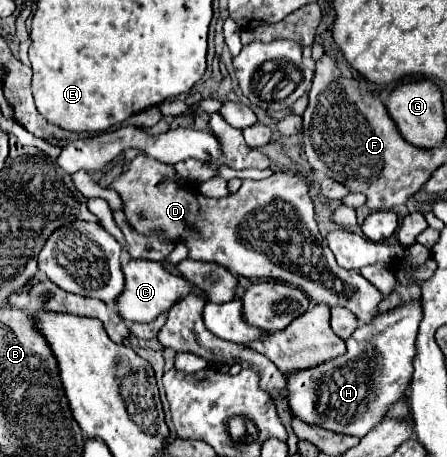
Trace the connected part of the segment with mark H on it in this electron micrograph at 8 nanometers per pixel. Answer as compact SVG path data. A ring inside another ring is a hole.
M409 301L401 307L395 307L393 311L379 313L377 319L371 323L363 323L357 327L357 331L347 339L347 353L331 359L319 367L297 371L287 377L289 385L289 405L295 417L303 419L305 423L313 423L337 433L345 435L357 435L363 437L373 427L377 427L385 419L385 411L397 401L407 397L409 383L413 377L413 359L417 355L415 343L417 343L417 331L421 323L423 307L421 301Z

